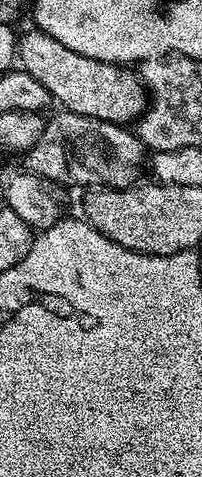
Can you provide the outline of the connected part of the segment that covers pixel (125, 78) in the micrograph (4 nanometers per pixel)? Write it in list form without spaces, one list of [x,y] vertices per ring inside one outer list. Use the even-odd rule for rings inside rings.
[[[40,30],[32,31],[18,39],[17,60],[24,72],[31,74],[31,78],[35,78],[35,82],[43,82],[50,97],[56,103],[58,100],[64,111],[99,118],[122,126],[132,125],[141,119],[141,115],[145,113],[147,107],[147,89],[145,83],[141,81],[140,75],[132,67],[108,64],[102,60],[87,58],[83,54],[75,54],[75,50],[67,50],[67,46],[63,46],[63,42],[55,42],[55,38],[51,38],[51,34]]]

